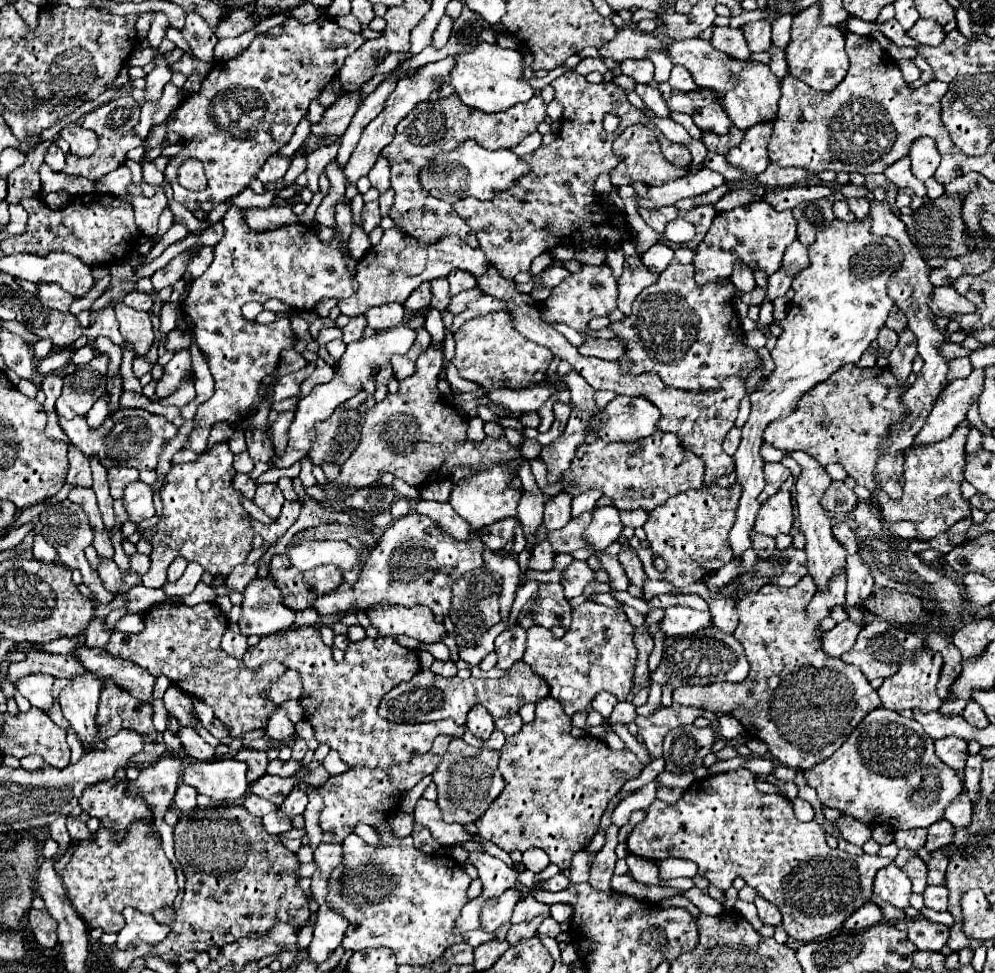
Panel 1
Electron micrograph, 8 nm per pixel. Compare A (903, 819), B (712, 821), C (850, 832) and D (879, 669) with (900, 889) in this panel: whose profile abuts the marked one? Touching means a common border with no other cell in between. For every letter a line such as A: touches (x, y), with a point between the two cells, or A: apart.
A: apart
B: touches (876, 875)
C: apart
D: apart

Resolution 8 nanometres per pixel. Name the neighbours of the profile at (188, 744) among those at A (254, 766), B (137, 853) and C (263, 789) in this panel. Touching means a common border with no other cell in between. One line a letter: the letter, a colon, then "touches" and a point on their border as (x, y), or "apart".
A: apart
B: apart
C: apart

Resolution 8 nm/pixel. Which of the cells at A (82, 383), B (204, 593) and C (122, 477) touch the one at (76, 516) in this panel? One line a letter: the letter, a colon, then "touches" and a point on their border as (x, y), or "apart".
A: apart
B: apart
C: apart

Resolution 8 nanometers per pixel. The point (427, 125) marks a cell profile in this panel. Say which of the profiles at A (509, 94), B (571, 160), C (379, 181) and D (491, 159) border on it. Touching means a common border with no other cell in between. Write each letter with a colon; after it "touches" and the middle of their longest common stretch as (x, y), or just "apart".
A: touches (487, 112)
B: touches (466, 224)
C: touches (389, 168)
D: touches (450, 151)

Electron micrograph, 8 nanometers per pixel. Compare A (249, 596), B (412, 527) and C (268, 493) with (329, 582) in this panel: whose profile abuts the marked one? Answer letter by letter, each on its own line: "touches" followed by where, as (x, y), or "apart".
A: touches (281, 593)
B: touches (328, 593)
C: apart

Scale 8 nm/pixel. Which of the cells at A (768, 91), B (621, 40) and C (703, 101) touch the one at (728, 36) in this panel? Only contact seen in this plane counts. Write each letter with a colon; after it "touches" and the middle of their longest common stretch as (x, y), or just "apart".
A: touches (726, 53)
B: apart
C: apart

